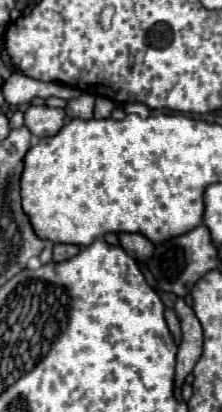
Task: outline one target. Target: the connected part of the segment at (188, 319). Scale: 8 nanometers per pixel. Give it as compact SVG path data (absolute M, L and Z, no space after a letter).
M182 298L176 300L174 312L176 312L176 316L180 320L180 328L182 328L182 342L180 342L178 354L176 354L176 380L174 382L178 388L182 388L184 378L192 372L194 364L202 356L202 326L198 324L198 318L194 316L192 308L186 306L186 302Z

